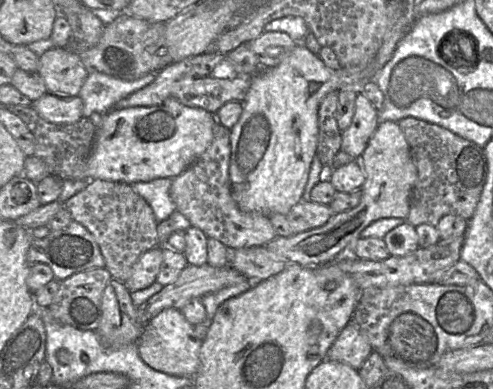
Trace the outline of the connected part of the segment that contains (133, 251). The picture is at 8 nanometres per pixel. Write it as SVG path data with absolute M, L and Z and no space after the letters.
M90 180L87 187L63 203L75 221L85 227L97 242L112 279L124 283L133 265L146 251L158 246L157 221L152 209L130 185Z

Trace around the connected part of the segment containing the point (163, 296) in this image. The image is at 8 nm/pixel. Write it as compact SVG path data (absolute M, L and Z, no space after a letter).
M205 264L202 266L188 265L177 279L153 295L144 305L139 306L141 323L147 322L169 308L180 310L190 300L203 298L225 287L236 285L246 279L231 266L216 268Z

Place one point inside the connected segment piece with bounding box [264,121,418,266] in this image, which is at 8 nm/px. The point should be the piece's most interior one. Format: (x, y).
(390, 173)

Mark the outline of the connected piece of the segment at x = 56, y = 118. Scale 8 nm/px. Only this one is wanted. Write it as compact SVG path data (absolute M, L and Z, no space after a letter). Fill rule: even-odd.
M45 93L31 106L42 119L53 124L72 124L83 117L83 102L79 96Z

